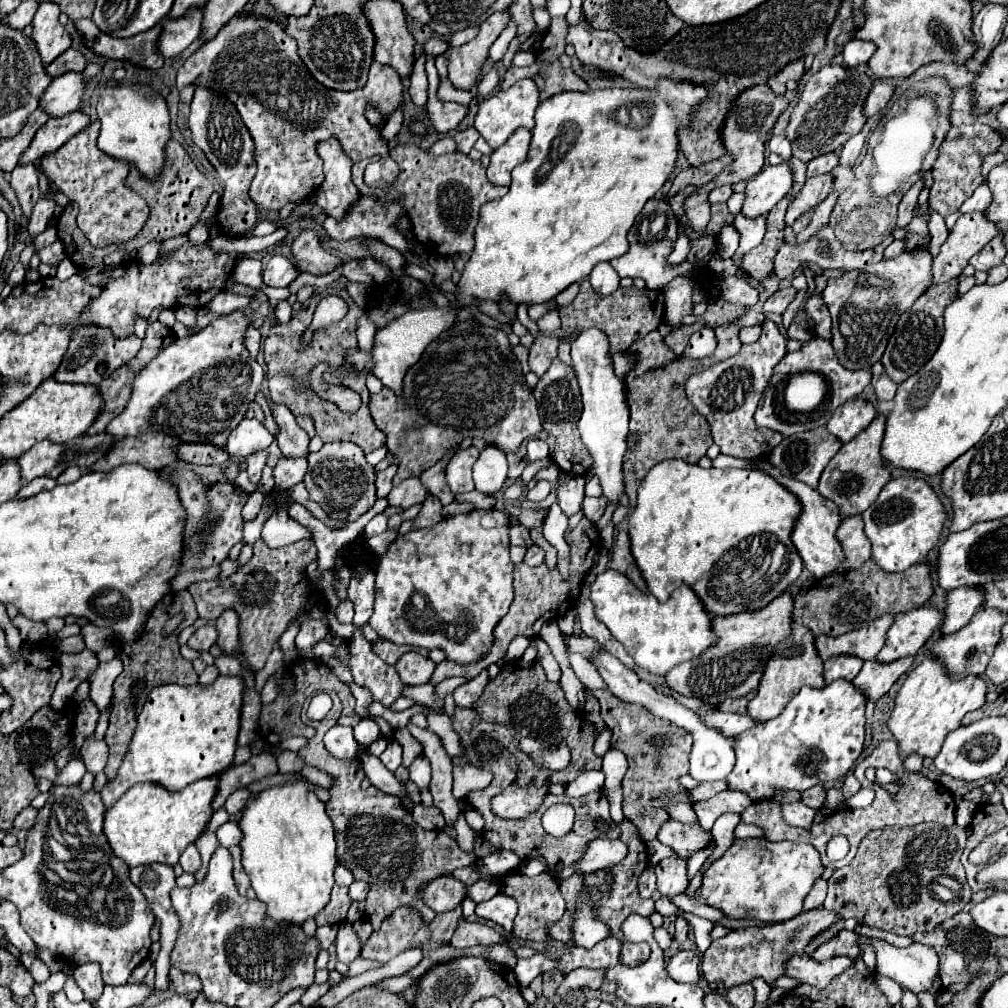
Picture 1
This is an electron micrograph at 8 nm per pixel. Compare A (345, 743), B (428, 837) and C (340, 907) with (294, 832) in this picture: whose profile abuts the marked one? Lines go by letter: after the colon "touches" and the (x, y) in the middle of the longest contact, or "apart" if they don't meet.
A: apart
B: touches (334, 832)
C: touches (329, 896)

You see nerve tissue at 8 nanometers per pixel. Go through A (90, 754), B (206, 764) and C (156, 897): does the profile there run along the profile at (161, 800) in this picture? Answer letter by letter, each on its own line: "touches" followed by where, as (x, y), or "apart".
A: apart
B: touches (160, 786)
C: touches (152, 862)

